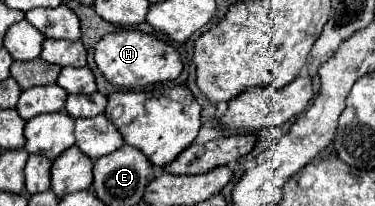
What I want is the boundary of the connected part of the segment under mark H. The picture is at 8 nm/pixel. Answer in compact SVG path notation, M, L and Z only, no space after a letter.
M118 30L106 34L96 44L96 66L104 74L104 78L122 88L140 88L154 82L168 82L180 76L182 60L174 46L168 42L142 32L142 30Z

